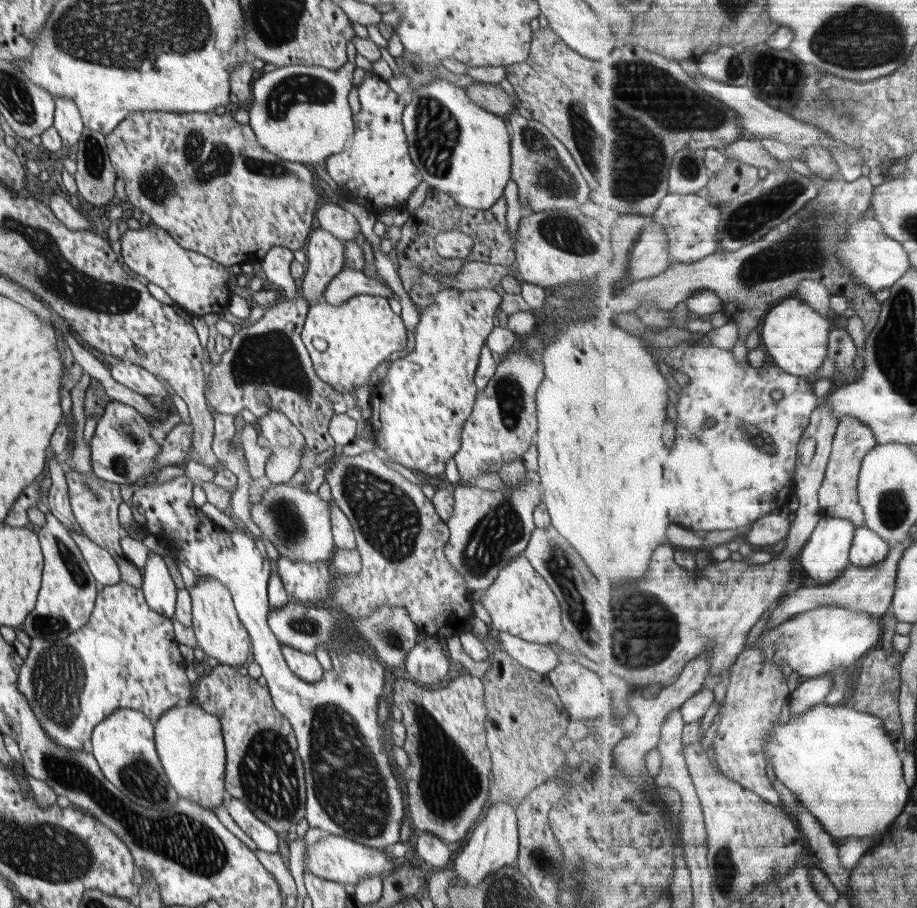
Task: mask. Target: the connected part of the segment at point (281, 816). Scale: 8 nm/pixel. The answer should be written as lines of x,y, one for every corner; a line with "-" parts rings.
217,665
194,683
194,699
198,706
219,718
226,749
225,790
227,797
241,800
258,821
276,833
286,832
306,817
305,768
297,751
297,738
290,721
279,712
272,700
269,688
261,686
250,675
240,675
237,666

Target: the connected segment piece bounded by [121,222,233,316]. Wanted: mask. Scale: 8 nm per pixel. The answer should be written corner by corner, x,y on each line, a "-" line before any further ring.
153,222
138,230
128,229
121,236
121,254
126,269
133,275
144,276
146,280
160,286
172,298
175,304
191,315
222,314
228,310
228,299
231,293
228,284
233,280
233,274
224,265
208,258
206,255
182,248
163,228

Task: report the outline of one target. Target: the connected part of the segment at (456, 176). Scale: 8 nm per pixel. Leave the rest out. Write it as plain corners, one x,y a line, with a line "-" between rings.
436,79
432,82
426,83
425,85
415,86
406,98
407,101
401,119
407,137
409,153
413,163
422,173
423,180
428,183
428,186
446,193
449,197
454,198
460,206
476,208
476,210
488,210
488,208
490,208
498,198
500,198
500,200
504,200
504,188
506,188
506,184
508,184
508,180
511,178
511,138
508,135
508,128
506,128
506,123
508,122
507,119
484,110
469,97
466,88
462,88
447,80

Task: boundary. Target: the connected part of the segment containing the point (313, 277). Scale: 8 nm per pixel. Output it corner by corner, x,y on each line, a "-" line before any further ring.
315,227
310,233
306,248
309,263
299,293
312,306
320,301
328,283
343,269
345,242

